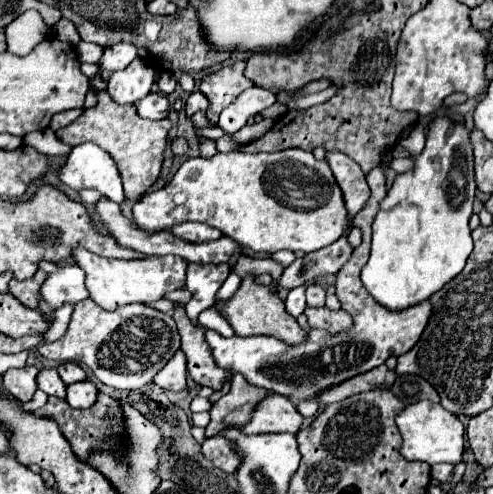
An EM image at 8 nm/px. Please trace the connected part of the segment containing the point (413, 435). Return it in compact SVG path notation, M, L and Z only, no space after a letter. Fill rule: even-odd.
M415 402L405 406L397 416L395 416L395 424L401 432L401 454L407 460L421 460L427 464L439 464L439 462L451 462L457 464L461 462L461 454L463 454L463 424L459 422L459 418L451 412L447 412L441 404L435 402Z

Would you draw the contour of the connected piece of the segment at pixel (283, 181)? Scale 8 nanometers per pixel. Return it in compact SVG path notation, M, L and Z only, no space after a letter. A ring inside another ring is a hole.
M289 148L289 150L281 150L281 152L273 152L273 154L247 154L247 152L229 152L229 154L215 154L211 158L189 158L187 162L181 164L181 168L177 170L175 178L161 190L155 190L151 194L145 194L141 200L135 202L133 206L133 218L139 224L139 228L147 230L147 232L159 232L165 228L171 228L173 224L179 222L205 222L217 230L221 230L225 236L233 238L239 246L243 248L251 248L253 252L263 252L263 254L273 254L279 250L291 250L291 252L315 252L319 248L325 248L327 244L333 244L335 240L339 240L339 236L345 234L345 230L349 230L349 212L347 206L343 206L343 192L329 168L329 164L325 160L317 160L311 152L303 150L303 148Z

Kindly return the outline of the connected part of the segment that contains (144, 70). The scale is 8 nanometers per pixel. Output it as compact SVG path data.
M141 58L131 62L125 70L113 72L107 80L107 92L117 104L133 104L151 92L155 70Z

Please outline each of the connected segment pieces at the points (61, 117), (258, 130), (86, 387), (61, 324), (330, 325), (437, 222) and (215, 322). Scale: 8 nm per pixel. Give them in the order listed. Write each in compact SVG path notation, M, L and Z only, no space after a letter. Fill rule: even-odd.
M69 110L69 112L61 112L61 114L53 116L53 120L51 120L51 130L59 130L59 128L71 124L73 120L77 120L77 118L81 116L81 112L83 112L83 110Z
M265 118L261 122L254 125L245 125L239 132L233 135L233 139L243 142L249 143L250 141L254 141L266 132L268 132L275 123L275 120L272 118Z
M89 380L67 386L67 402L73 408L91 408L91 404L95 404L97 394L99 394L99 390Z
M65 304L61 308L55 310L55 319L50 329L44 334L46 342L54 342L62 338L67 330L73 309L73 305Z
M307 306L303 314L307 316L307 322L309 322L311 328L323 328L331 334L337 334L337 332L343 332L343 330L351 328L351 316L345 310L333 312L329 308Z
M437 116L429 122L427 142L421 154L413 158L413 170L395 176L387 196L379 202L379 212L373 220L373 246L371 258L363 266L361 280L367 292L389 310L403 310L407 306L427 300L433 292L441 290L453 280L465 266L473 250L469 218L473 214L475 200L475 176L473 176L473 148L469 130L463 122L455 122L449 116Z
M211 306L199 314L199 324L203 324L209 330L219 332L221 336L233 336L235 334L233 328L229 326L229 322L219 314L219 310L215 306Z

